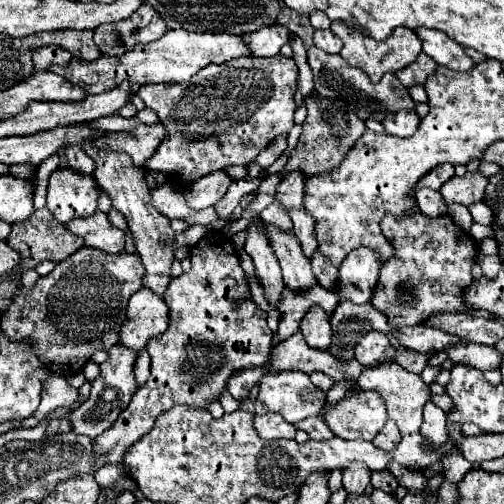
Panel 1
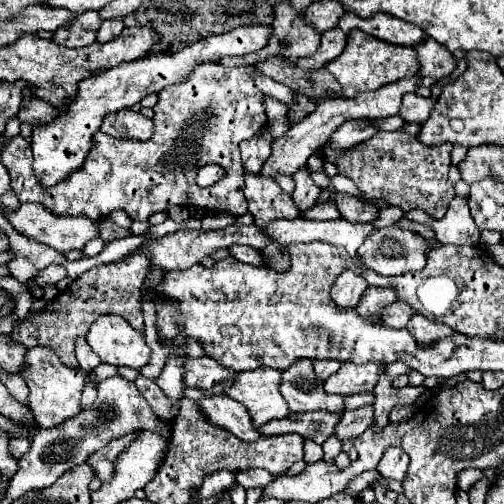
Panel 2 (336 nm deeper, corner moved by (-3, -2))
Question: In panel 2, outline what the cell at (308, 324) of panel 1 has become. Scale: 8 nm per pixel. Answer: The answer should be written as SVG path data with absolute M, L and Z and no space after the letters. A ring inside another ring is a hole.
M343 271L331 287L331 299L341 309L355 309L361 293L367 289L367 281L357 271Z

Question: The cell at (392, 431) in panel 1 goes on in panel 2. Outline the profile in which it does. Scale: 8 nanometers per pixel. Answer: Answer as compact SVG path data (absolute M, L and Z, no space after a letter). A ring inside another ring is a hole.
M389 447L389 449L385 449L377 469L383 477L403 481L407 475L407 465L409 465L409 455L405 451L401 451L401 447Z

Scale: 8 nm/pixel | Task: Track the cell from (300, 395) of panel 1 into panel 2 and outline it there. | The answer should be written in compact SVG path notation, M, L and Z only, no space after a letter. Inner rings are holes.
M245 371L239 373L233 385L225 391L235 401L243 403L257 427L273 419L285 419L289 405L279 393L281 371Z

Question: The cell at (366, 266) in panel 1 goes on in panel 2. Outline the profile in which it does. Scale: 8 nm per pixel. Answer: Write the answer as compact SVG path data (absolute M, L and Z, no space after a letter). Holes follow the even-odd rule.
M393 225L393 227L385 227L385 229L375 229L365 239L365 243L359 247L357 255L367 269L377 271L379 275L391 277L391 275L405 275L405 273L423 269L429 249L431 249L431 243L425 241L419 233L413 233L413 231Z

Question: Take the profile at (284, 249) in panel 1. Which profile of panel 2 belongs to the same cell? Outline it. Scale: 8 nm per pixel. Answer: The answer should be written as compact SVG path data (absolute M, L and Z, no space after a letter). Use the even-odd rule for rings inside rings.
M245 175L245 197L249 203L249 213L255 217L257 227L267 227L277 219L297 219L299 209L295 207L291 195L283 193L281 187L271 179L261 179L259 175Z

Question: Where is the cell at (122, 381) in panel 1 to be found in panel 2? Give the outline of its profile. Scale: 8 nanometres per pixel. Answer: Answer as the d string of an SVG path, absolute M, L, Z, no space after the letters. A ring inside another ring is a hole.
M121 375L109 377L97 385L97 401L91 409L83 409L79 415L69 419L69 423L61 423L61 427L53 427L53 431L39 429L33 435L31 449L19 459L19 471L9 481L9 487L3 497L9 501L15 501L25 491L49 487L65 471L85 463L91 453L99 451L113 439L119 439L121 435L127 435L127 433L135 433L137 429L143 429L143 427L151 431L161 431L161 433L165 431L165 425L151 411L149 403L139 393L133 381L127 381Z

